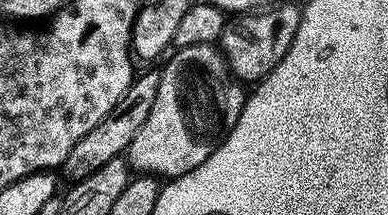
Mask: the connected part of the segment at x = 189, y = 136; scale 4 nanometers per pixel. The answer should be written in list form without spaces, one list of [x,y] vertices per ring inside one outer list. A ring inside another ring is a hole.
[[[216,46],[183,47],[176,53],[178,55],[161,71],[155,109],[151,109],[147,125],[139,129],[139,137],[135,137],[127,152],[127,162],[134,172],[156,176],[161,181],[172,181],[199,169],[199,165],[211,157],[213,149],[229,136],[231,129],[239,125],[247,100],[246,84],[236,78],[228,60]]]

